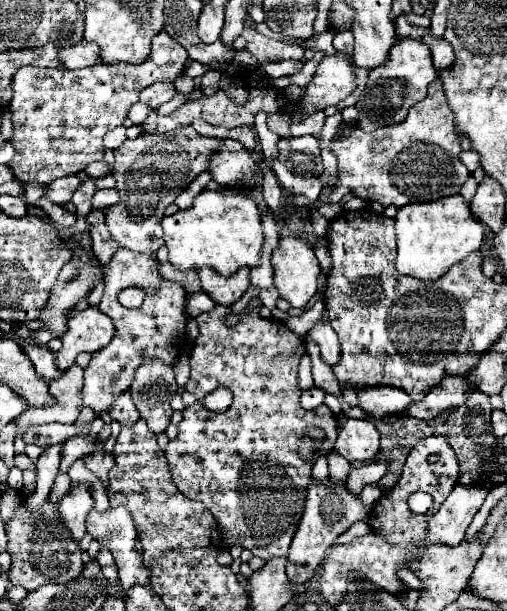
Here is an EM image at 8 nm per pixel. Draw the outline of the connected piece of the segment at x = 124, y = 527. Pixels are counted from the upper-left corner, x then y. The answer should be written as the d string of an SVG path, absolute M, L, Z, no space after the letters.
M109 507L107 511L97 511L97 509L91 509L89 515L87 515L87 533L103 543L111 555L115 557L115 563L119 567L119 583L115 585L107 585L107 591L109 595L113 595L115 591L121 591L123 595L129 591L131 585L145 585L145 587L151 587L151 577L147 573L147 567L143 565L143 559L141 555L133 549L135 541L137 541L137 529L135 529L135 523L133 523L133 517L131 513L125 509L125 507Z

